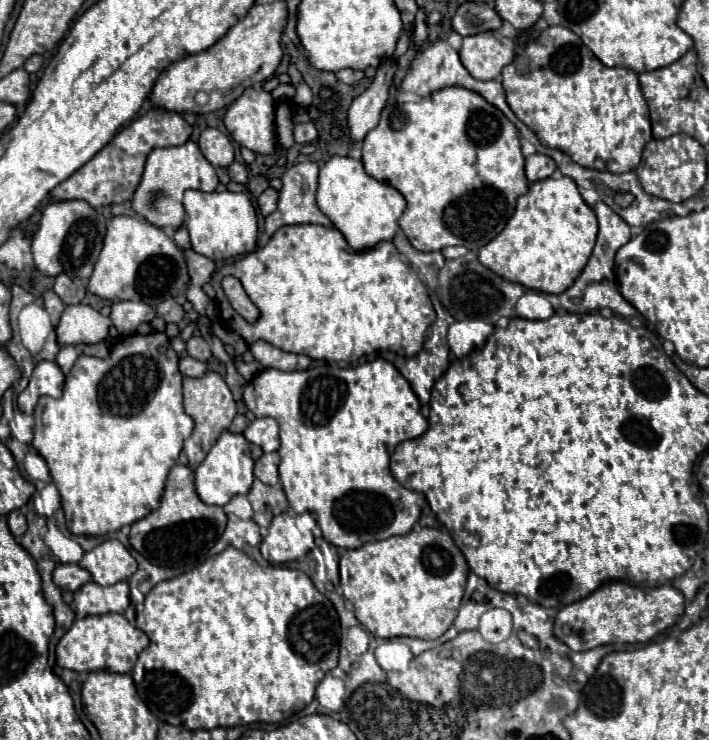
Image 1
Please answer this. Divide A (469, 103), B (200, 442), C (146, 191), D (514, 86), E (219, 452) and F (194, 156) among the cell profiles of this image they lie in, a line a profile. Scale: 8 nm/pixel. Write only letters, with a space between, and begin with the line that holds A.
A
B
C F
D
E

